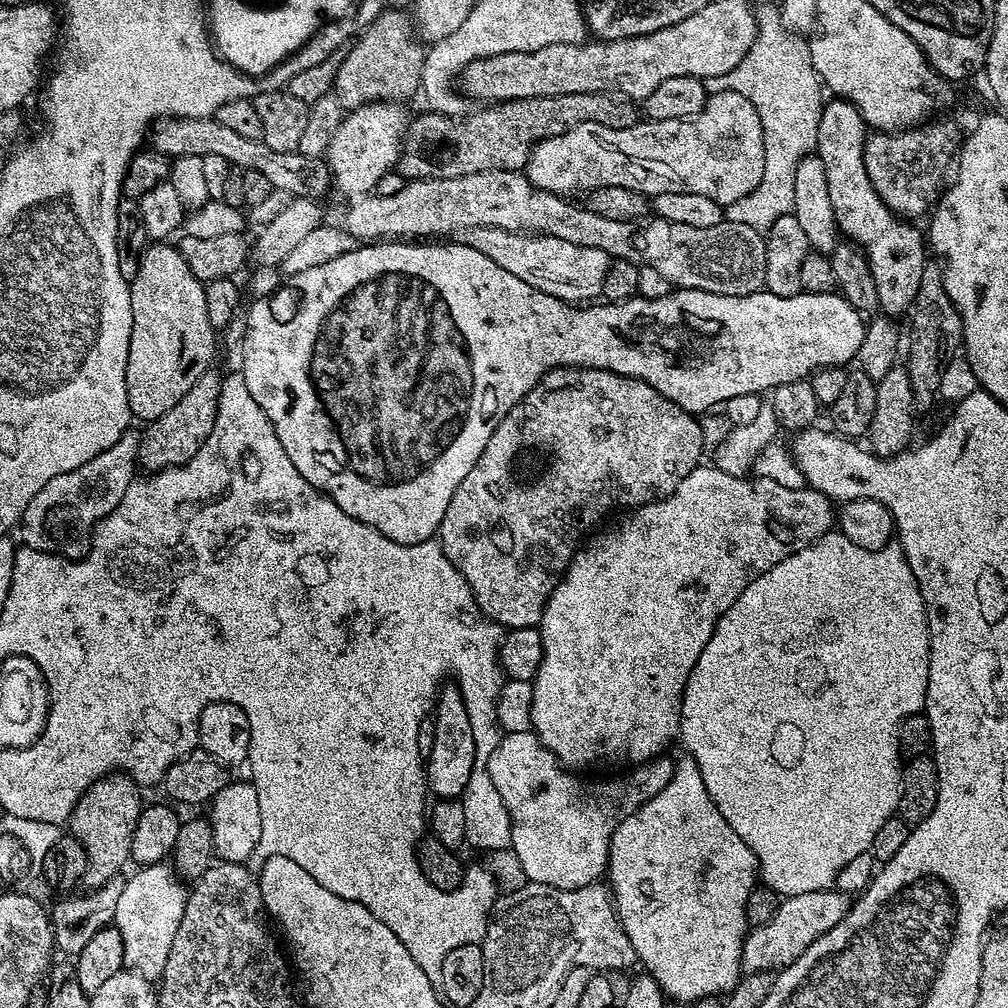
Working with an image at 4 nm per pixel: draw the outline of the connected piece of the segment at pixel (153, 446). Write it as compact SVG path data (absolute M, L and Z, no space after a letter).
M209 370L182 394L182 399L162 414L162 418L147 421L145 432L140 436L140 459L139 463L144 464L145 469L159 470L161 468L177 468L178 465L184 464L206 442L210 430L214 430L214 422L218 414L218 402L220 401L220 382L221 373L216 370Z

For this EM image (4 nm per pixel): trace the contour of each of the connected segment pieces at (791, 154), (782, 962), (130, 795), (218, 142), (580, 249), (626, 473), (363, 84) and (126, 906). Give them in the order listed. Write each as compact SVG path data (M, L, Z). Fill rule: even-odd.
M775 3L764 4L761 8L757 7L755 13L756 37L746 58L738 68L730 70L726 74L707 77L706 88L709 93L737 92L742 94L752 103L762 122L762 130L764 131L762 182L758 182L758 186L754 186L754 190L750 194L746 194L746 198L738 198L738 202L723 205L723 209L725 220L742 222L742 226L766 230L774 222L778 222L778 218L791 213L794 206L794 170L798 170L798 162L802 162L804 157L813 155L816 151L818 122L826 100L825 97L820 97L822 81L816 75L812 65L809 45L800 43L801 39L784 27L779 7Z
M835 887L814 890L810 894L794 894L781 899L778 910L770 922L752 928L744 938L740 967L745 973L771 972L788 968L799 958L822 934L834 930L842 918L846 918L850 907L850 896Z
M113 772L111 776L104 776L98 782L94 782L78 798L78 802L72 811L72 817L66 821L67 831L86 850L88 865L82 877L85 889L91 890L110 882L110 878L121 875L132 859L130 842L134 838L134 826L138 826L141 789L131 776L123 772Z
M166 116L157 119L150 129L150 144L155 151L169 158L178 156L205 156L219 154L233 169L258 170L266 177L272 188L286 190L294 198L321 198L330 188L330 173L323 159L304 156L301 152L279 152L270 150L264 141L242 138L235 130L222 126L222 122L210 116L186 118L185 116Z
M490 226L462 230L458 240L467 248L478 250L478 254L486 254L498 262L498 266L514 274L514 278L522 278L522 282L532 288L565 302L595 301L603 293L608 267L613 262L606 250L594 250L594 246L578 246L578 242L566 242L566 238L511 232Z
M555 368L547 372L504 415L502 422L498 422L494 434L490 434L490 442L486 442L486 450L482 450L482 458L478 458L478 462L474 462L474 470L470 470L470 474L466 474L466 478L462 478L458 490L454 490L454 498L450 498L450 506L446 506L446 514L442 514L438 542L448 561L458 569L462 578L466 578L484 615L489 616L495 624L500 625L504 630L537 627L544 616L544 607L550 594L560 583L564 571L568 568L568 563L572 560L572 555L577 548L581 547L585 537L597 527L595 524L607 512L612 512L615 508L631 510L639 505L648 504L652 500L661 500L664 496L670 495L678 486L678 482L682 482L682 478L686 478L686 474L690 474L690 470L701 467L700 455L705 455L705 452L700 420L693 413L682 410L682 406L670 402L670 398L658 394L658 390L654 390L654 386L650 386L644 380L635 380L629 376L597 368Z
M381 11L380 17L367 25L345 51L334 85L336 99L346 110L367 104L405 102L420 92L425 51L425 45L414 35L414 21L407 11Z
M171 863L146 864L137 867L135 871L136 873L132 877L129 875L125 879L122 886L114 927L118 930L118 934L122 934L125 965L145 976L147 980L156 982L164 975L166 958L170 958L170 946L174 946L174 934L178 934L178 926L182 922L189 889L186 887L185 881L176 875Z

